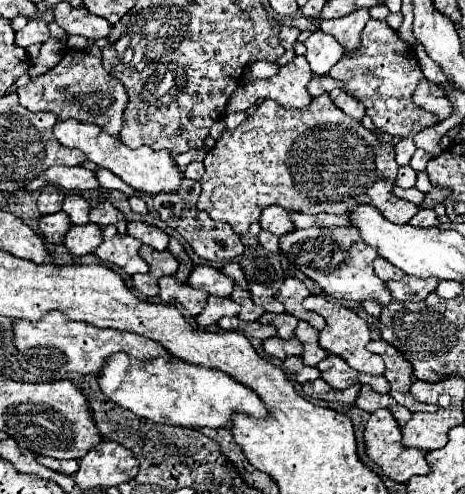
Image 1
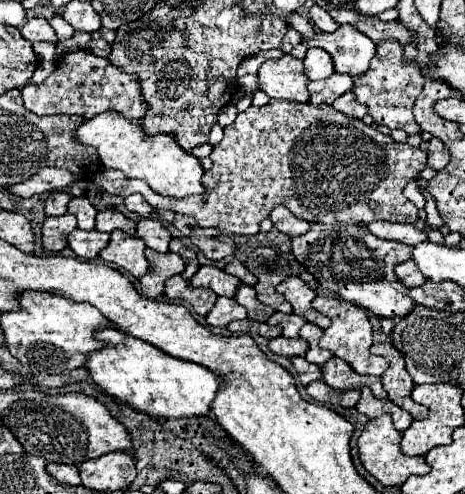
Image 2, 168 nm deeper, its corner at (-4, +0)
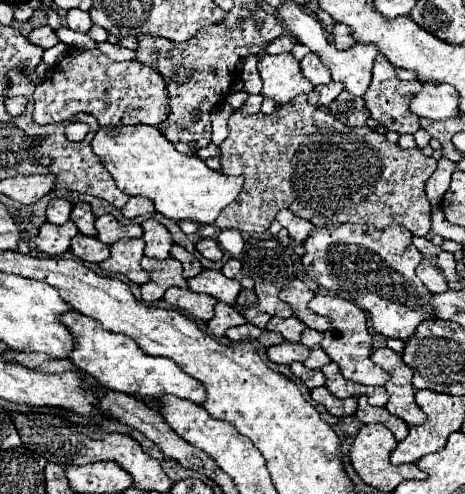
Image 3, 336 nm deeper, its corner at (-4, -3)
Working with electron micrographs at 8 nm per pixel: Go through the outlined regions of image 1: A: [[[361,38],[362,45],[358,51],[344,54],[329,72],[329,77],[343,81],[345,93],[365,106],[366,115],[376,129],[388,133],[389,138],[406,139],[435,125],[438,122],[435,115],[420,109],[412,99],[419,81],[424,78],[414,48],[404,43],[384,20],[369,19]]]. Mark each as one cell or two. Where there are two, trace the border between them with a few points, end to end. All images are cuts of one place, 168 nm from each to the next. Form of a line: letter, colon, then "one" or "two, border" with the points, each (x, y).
A: one

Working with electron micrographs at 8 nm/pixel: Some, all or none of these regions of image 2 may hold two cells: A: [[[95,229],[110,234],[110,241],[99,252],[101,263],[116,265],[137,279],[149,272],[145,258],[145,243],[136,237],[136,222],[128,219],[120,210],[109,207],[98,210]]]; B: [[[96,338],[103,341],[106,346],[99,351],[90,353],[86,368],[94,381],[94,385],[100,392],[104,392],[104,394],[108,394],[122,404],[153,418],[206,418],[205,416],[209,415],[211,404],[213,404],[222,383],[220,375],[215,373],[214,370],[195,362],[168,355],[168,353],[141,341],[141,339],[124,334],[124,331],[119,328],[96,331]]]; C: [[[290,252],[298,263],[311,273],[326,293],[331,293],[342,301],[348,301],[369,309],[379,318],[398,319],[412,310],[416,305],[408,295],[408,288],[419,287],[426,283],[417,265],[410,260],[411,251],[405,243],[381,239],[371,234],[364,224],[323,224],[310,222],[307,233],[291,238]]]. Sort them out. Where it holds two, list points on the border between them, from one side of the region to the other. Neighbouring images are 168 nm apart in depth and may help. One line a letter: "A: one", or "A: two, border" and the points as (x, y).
A: two, border (109, 233), (118, 228), (135, 236)
B: one
C: two, border (409, 260), (399, 262), (393, 270), (395, 277), (407, 288)

